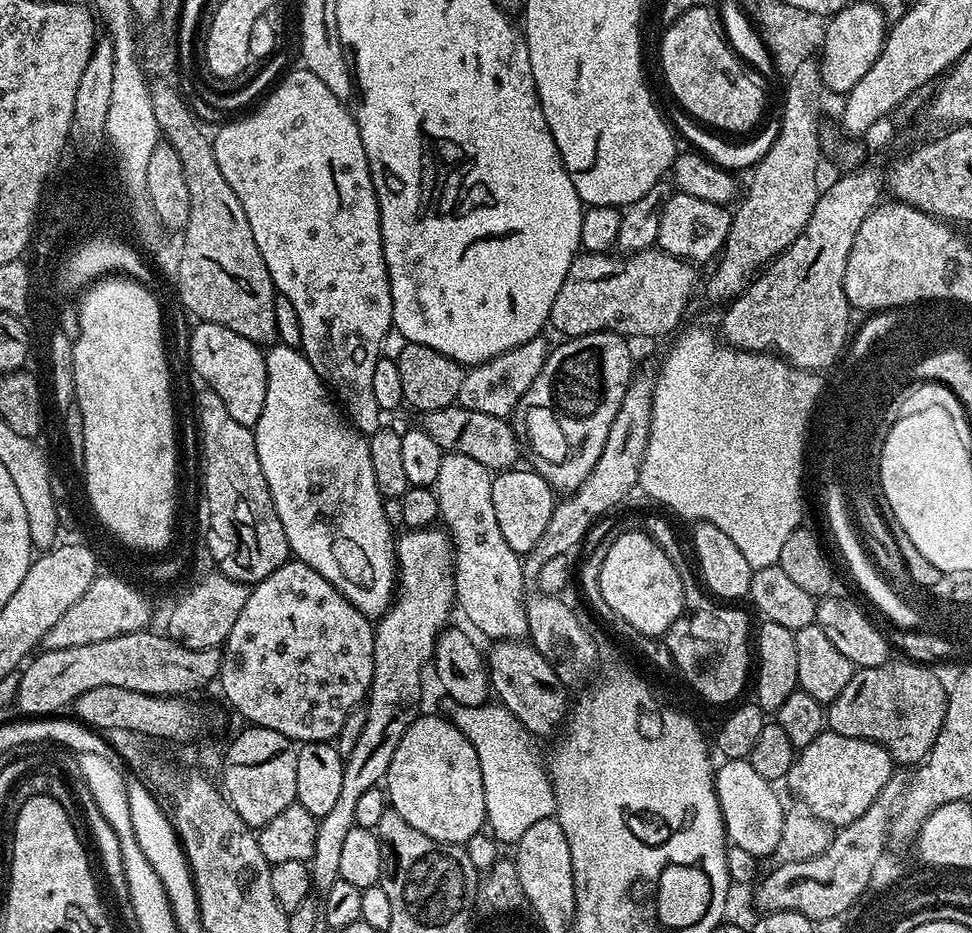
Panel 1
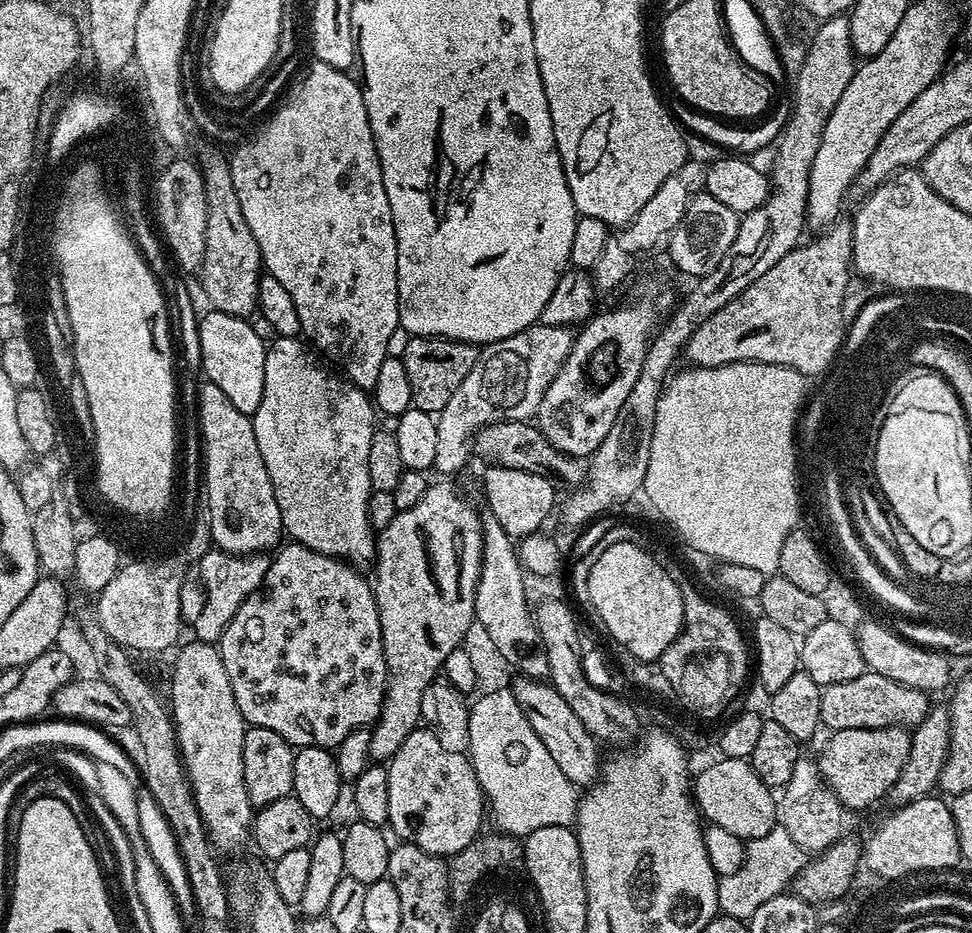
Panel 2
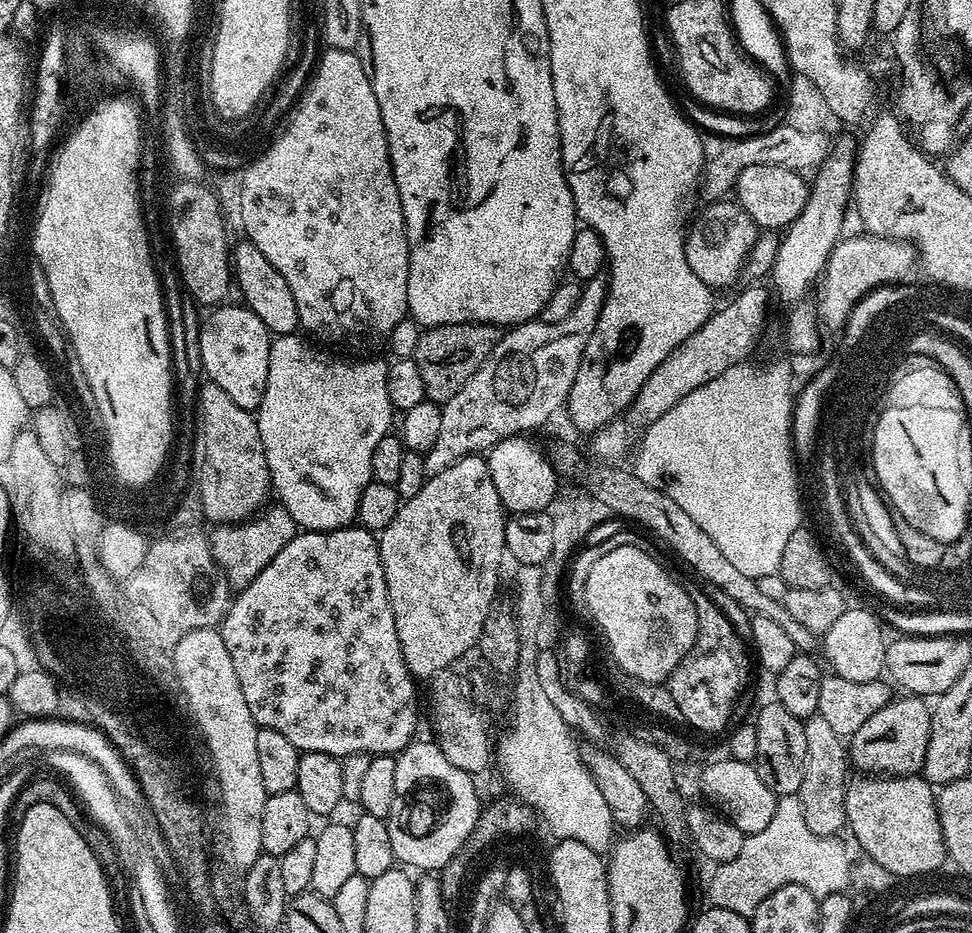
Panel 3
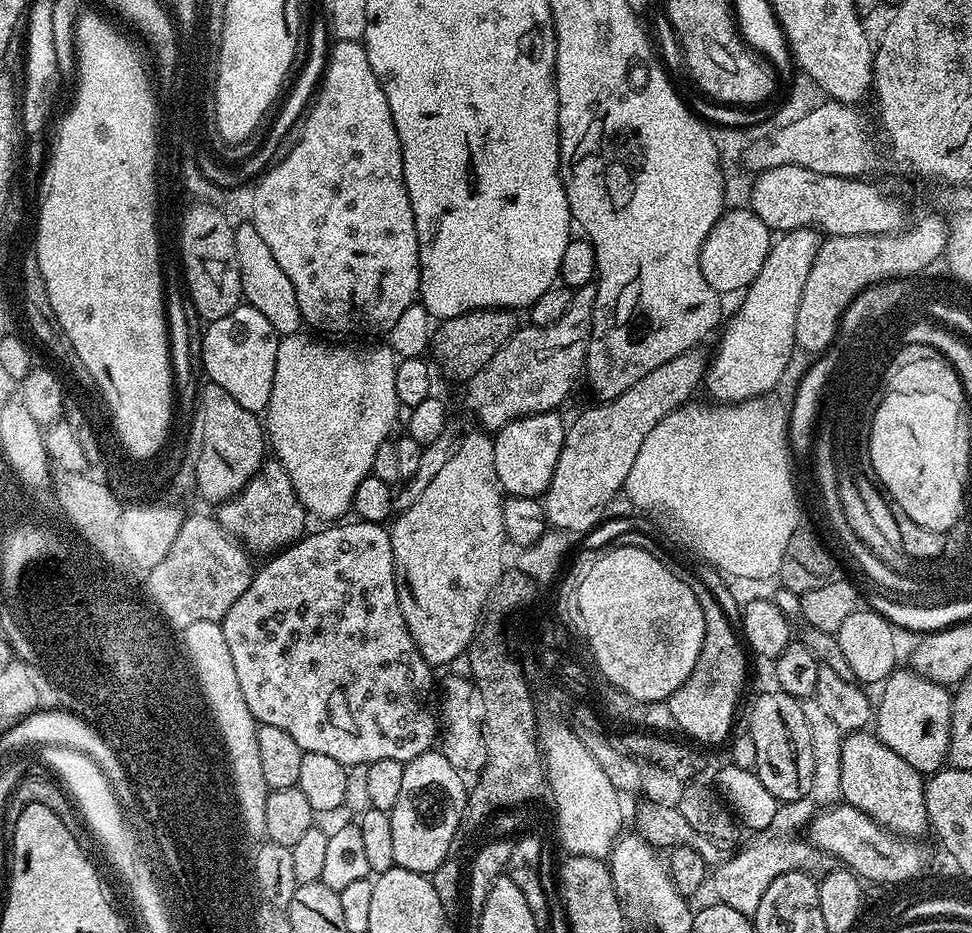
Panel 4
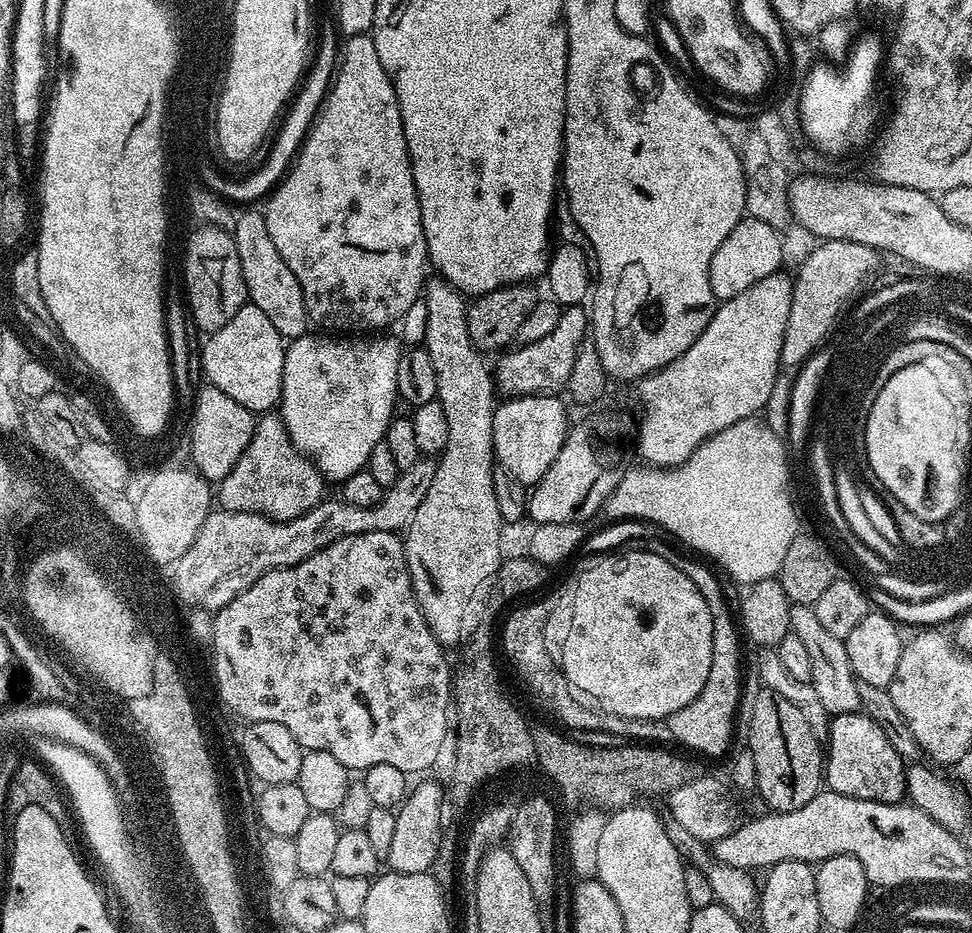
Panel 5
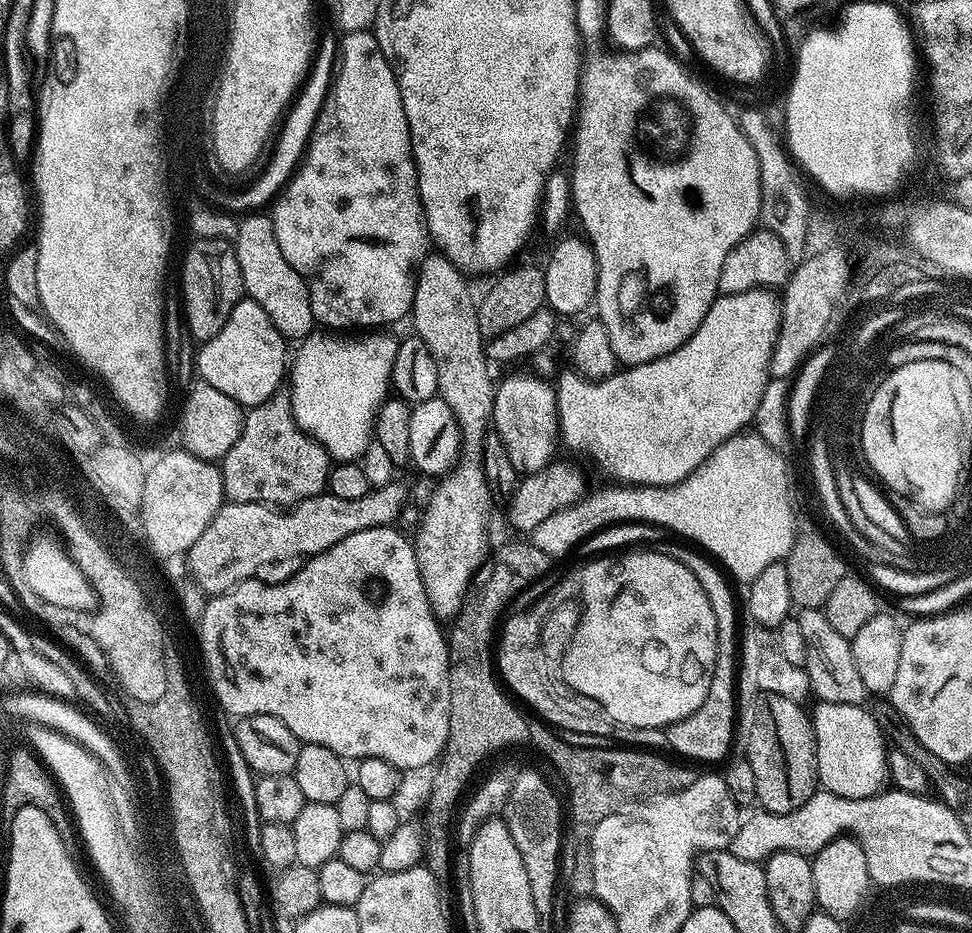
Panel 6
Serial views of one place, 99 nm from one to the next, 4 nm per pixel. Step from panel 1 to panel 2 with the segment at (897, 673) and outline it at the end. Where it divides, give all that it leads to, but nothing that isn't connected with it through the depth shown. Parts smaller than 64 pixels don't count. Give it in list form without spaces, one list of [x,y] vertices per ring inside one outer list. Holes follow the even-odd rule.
[[[865,672],[850,682],[825,684],[822,688],[820,723],[825,729],[858,730],[859,728],[898,728],[915,726],[926,718],[930,707],[929,693],[887,680],[877,672]]]

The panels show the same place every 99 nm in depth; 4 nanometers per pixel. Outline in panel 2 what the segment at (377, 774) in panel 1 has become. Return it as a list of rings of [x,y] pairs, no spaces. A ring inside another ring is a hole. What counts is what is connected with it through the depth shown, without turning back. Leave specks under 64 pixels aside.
[[[429,483],[426,494],[422,498],[422,502],[418,502],[414,506],[410,506],[410,510],[405,512],[397,512],[394,522],[390,522],[390,526],[386,526],[386,530],[382,530],[376,536],[376,555],[374,557],[374,565],[376,564],[376,580],[374,579],[374,591],[376,594],[376,605],[378,606],[378,622],[382,622],[382,650],[386,658],[386,666],[388,667],[388,688],[384,691],[384,701],[382,702],[382,710],[380,717],[376,719],[376,723],[371,725],[372,733],[370,734],[370,752],[368,754],[369,761],[387,762],[398,750],[398,746],[402,746],[402,742],[406,742],[406,738],[411,732],[416,731],[421,723],[422,710],[422,694],[426,688],[430,686],[433,680],[441,675],[446,658],[452,651],[461,647],[465,642],[464,635],[471,633],[474,628],[476,618],[476,587],[480,581],[480,567],[482,566],[482,546],[484,545],[484,525],[482,523],[481,513],[476,513],[476,508],[468,500],[463,500],[456,493],[456,488],[452,484],[436,484]]]

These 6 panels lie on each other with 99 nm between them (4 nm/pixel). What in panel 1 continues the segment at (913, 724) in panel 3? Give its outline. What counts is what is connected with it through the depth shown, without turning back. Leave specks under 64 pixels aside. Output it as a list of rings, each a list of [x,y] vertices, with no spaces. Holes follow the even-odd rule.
[[[831,730],[824,731],[810,746],[799,749],[795,762],[790,766],[786,777],[786,785],[801,800],[803,807],[809,812],[813,812],[818,818],[822,818],[827,824],[833,826],[843,826],[854,822],[882,794],[882,786],[890,782],[894,771],[894,761],[892,755],[883,748],[881,744],[875,744],[869,740],[859,740],[858,738],[846,738],[842,734]]]

